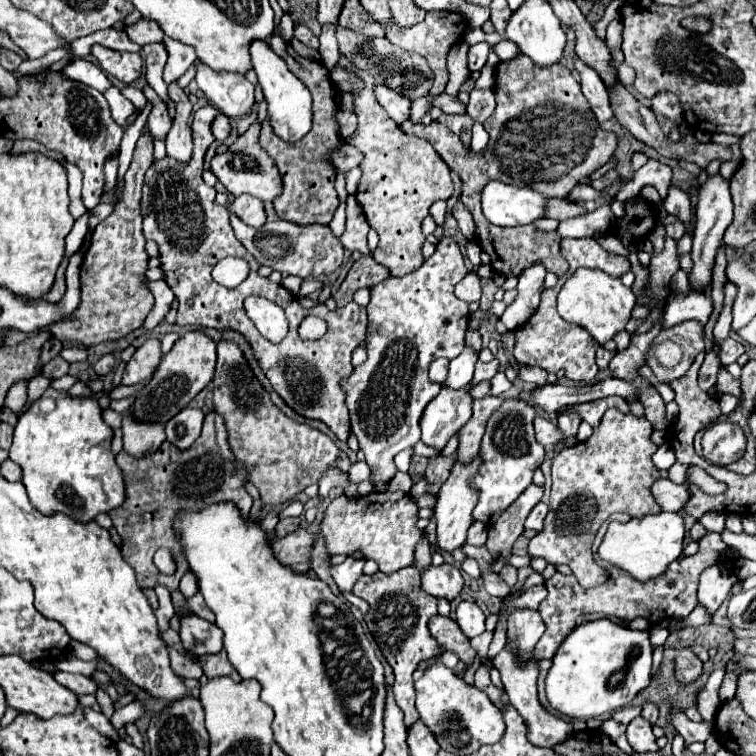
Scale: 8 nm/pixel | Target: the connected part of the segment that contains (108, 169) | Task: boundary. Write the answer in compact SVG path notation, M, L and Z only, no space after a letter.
M118 160L104 164L104 176L106 176L104 192L110 192L114 188L114 184L116 184L116 172L118 172Z

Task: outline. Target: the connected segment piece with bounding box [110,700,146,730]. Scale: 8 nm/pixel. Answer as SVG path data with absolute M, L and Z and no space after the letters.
M136 700L136 702L130 702L130 704L122 706L122 708L118 708L118 710L114 712L114 716L112 716L110 722L116 730L120 730L126 722L136 722L136 720L140 720L144 714L146 714L144 704L142 704L140 700Z

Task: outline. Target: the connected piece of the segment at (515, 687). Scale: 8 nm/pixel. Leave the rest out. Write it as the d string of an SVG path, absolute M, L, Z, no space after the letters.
M506 646L498 656L492 658L492 662L494 662L494 668L500 670L500 676L502 676L502 682L504 682L504 688L506 688L510 704L518 710L518 714L524 718L524 724L528 726L528 740L534 746L540 746L540 748L554 748L560 742L564 742L572 734L572 724L566 722L566 720L562 720L562 718L556 718L556 716L548 714L540 706L538 694L536 694L536 678L538 678L536 658L530 658L526 664L520 664L514 658L514 654L510 652L510 648Z

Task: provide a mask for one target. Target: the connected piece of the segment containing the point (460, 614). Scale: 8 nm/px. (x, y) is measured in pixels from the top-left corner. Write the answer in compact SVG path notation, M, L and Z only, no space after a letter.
M460 602L458 608L456 608L456 622L460 626L460 630L472 638L472 636L478 636L482 634L486 628L484 628L484 620L486 620L486 614L482 612L482 608L476 604L476 602Z

